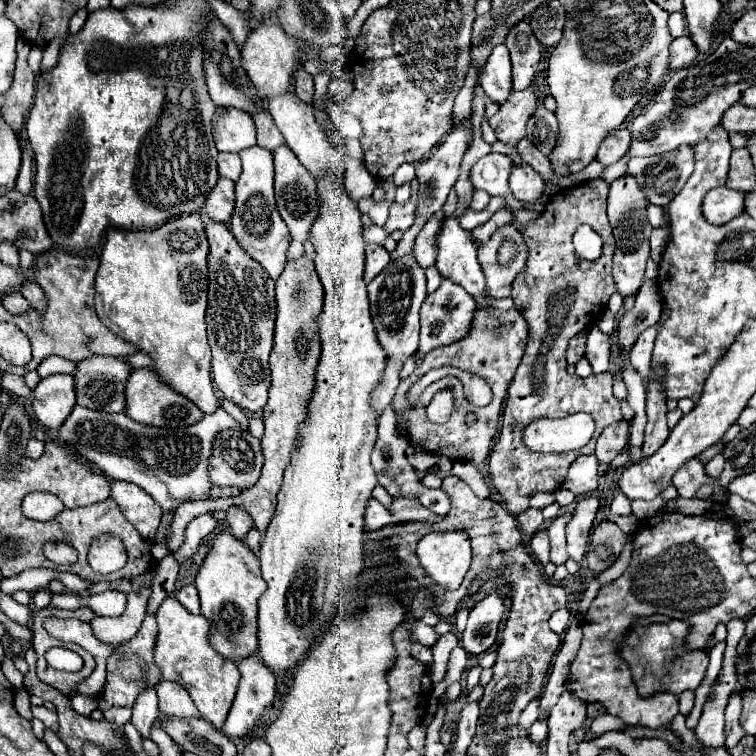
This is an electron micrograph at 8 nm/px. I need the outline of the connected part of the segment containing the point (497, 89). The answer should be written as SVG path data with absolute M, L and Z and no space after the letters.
M495 46L493 54L489 56L483 74L479 76L479 84L485 90L485 94L503 104L507 96L511 94L511 60L507 46Z

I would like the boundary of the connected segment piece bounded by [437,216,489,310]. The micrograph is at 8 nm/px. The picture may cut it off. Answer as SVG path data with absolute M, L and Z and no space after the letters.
M455 216L445 218L443 228L437 236L437 246L439 246L439 250L437 250L437 268L439 268L441 276L457 282L459 286L463 286L477 300L477 308L487 310L489 308L489 302L487 302L489 294L487 294L483 270L481 270L479 260L477 260L477 244L469 238L469 232L459 226L459 220Z

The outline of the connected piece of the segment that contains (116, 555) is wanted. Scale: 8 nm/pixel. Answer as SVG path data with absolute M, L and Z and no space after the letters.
M103 534L91 542L87 560L95 572L109 574L123 568L128 557L124 557L118 537L109 537L107 534Z

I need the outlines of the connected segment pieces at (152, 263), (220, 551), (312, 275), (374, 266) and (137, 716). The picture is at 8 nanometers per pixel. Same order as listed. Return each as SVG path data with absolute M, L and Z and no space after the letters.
M187 214L169 220L155 230L121 230L109 228L101 250L101 264L95 278L95 308L99 320L123 340L139 344L155 362L157 374L179 394L195 402L205 414L219 408L211 386L209 362L211 350L205 332L207 308L207 236L199 214Z
M229 532L213 538L213 546L205 556L195 586L201 598L201 614L211 622L211 644L229 660L243 660L257 652L257 600L265 592L259 572L259 558Z
M303 254L301 258L287 262L283 274L277 278L275 292L277 292L277 324L275 324L275 344L273 344L271 358L269 358L273 382L269 388L269 400L263 408L263 422L265 422L265 434L261 438L261 448L265 456L263 472L253 488L243 490L235 498L193 500L193 502L179 504L179 508L175 510L173 522L171 522L171 536L167 538L169 554L181 548L185 540L187 524L201 514L213 514L217 510L227 510L231 504L235 504L251 514L255 528L259 532L265 532L275 512L275 504L277 504L275 496L283 482L283 470L291 462L291 452L295 448L295 438L297 438L297 426L305 420L307 402L315 386L315 368L319 364L319 354L321 354L317 318L323 308L323 286L315 272L313 258Z
M369 244L365 250L365 282L371 282L387 264L389 264L389 254L385 252L383 246Z
M149 688L149 690L141 692L137 702L133 704L131 724L139 730L141 738L149 738L149 730L151 730L157 714L159 714L159 710L157 710L157 694L155 694L153 688Z

